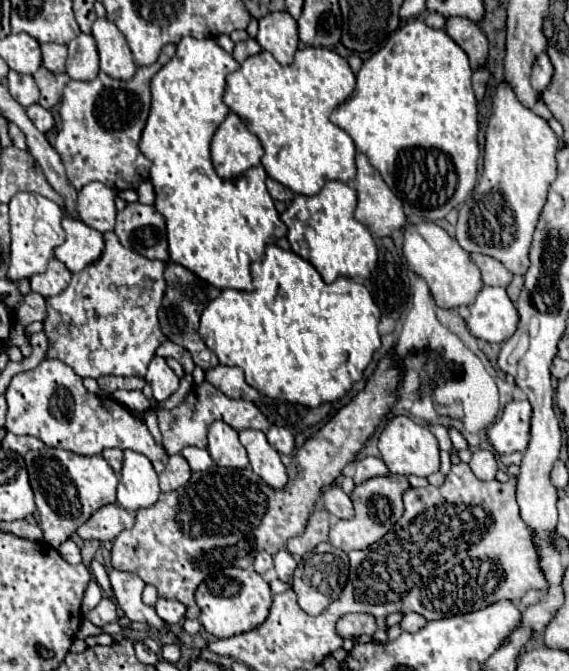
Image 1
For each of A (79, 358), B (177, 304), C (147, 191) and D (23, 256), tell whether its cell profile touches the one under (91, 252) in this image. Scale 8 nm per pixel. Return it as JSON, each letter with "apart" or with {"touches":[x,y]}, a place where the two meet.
{"A":{"touches":[96,259]},"B":"apart","C":"apart","D":{"touches":[64,235]}}

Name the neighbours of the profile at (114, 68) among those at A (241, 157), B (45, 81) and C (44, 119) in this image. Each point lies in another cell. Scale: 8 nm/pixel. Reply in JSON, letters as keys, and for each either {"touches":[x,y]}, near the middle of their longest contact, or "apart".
{"A":"apart","B":"apart","C":"apart"}

